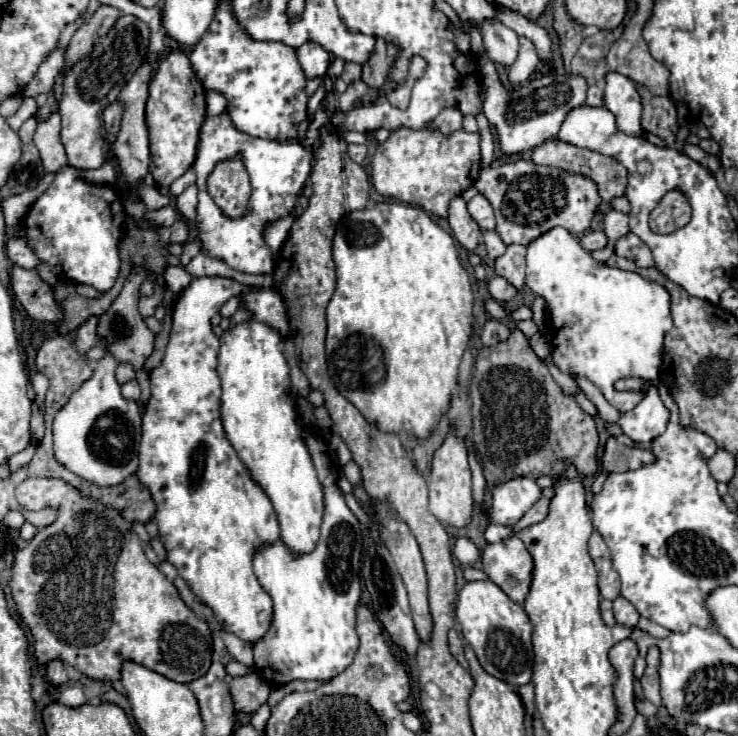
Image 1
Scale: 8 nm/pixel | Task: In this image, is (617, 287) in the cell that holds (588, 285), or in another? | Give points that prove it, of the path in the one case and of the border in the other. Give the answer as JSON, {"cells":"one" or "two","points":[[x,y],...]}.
{"cells":"one","points":[[603,287]]}

